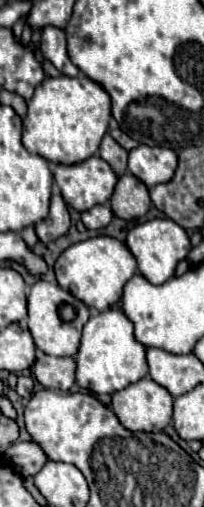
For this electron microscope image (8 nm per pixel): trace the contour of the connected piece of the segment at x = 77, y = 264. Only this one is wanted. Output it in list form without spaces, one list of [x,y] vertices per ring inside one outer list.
[[[95,236],[77,244],[71,244],[55,262],[55,276],[63,290],[69,290],[75,298],[85,302],[85,306],[95,310],[107,310],[115,302],[119,302],[123,294],[125,282],[137,272],[137,260],[131,250],[111,238],[111,236]]]

